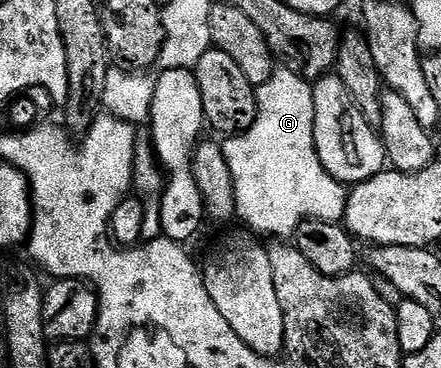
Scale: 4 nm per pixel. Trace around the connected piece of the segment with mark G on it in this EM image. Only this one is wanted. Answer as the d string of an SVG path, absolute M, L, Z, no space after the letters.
M290 66L275 67L268 82L257 85L258 113L256 122L247 132L231 136L222 144L224 158L228 158L228 170L232 170L232 182L236 194L236 216L255 234L263 232L270 238L290 238L298 231L303 220L341 221L346 214L347 185L341 184L324 170L316 154L314 141L314 90L311 81L303 78L301 71Z

